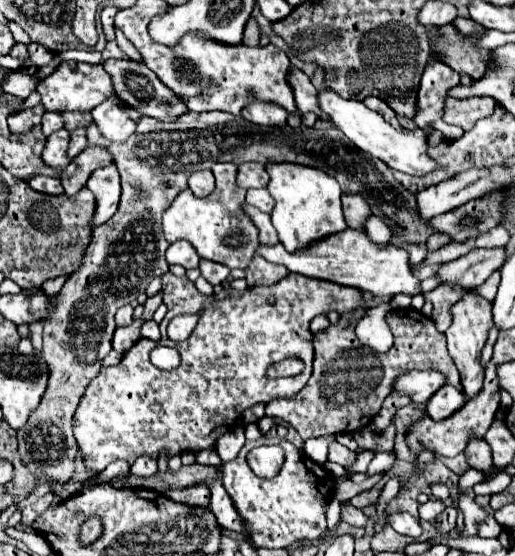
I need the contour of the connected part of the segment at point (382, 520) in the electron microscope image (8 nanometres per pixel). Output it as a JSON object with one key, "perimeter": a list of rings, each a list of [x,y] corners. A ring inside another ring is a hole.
{"perimeter":[[[393,477],[387,482],[385,485],[381,496],[379,498],[379,502],[376,506],[376,511],[378,514],[378,522],[375,524],[374,532],[375,534],[378,533],[382,527],[386,524],[386,511],[385,507],[387,503],[394,497],[397,496],[399,492],[399,481],[397,478]]]}

